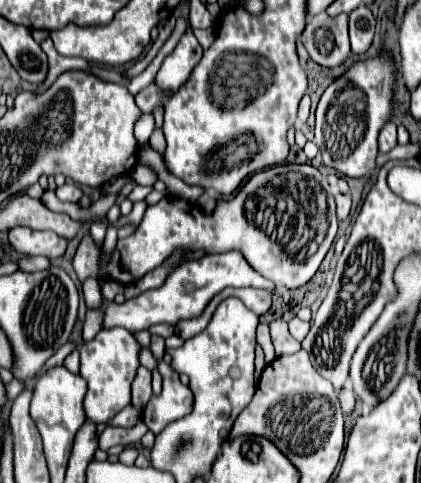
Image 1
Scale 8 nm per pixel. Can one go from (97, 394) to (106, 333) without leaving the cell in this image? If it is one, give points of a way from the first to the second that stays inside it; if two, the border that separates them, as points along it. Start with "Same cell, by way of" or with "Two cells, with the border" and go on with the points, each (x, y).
Same cell, by way of (98, 395), (114, 385)

